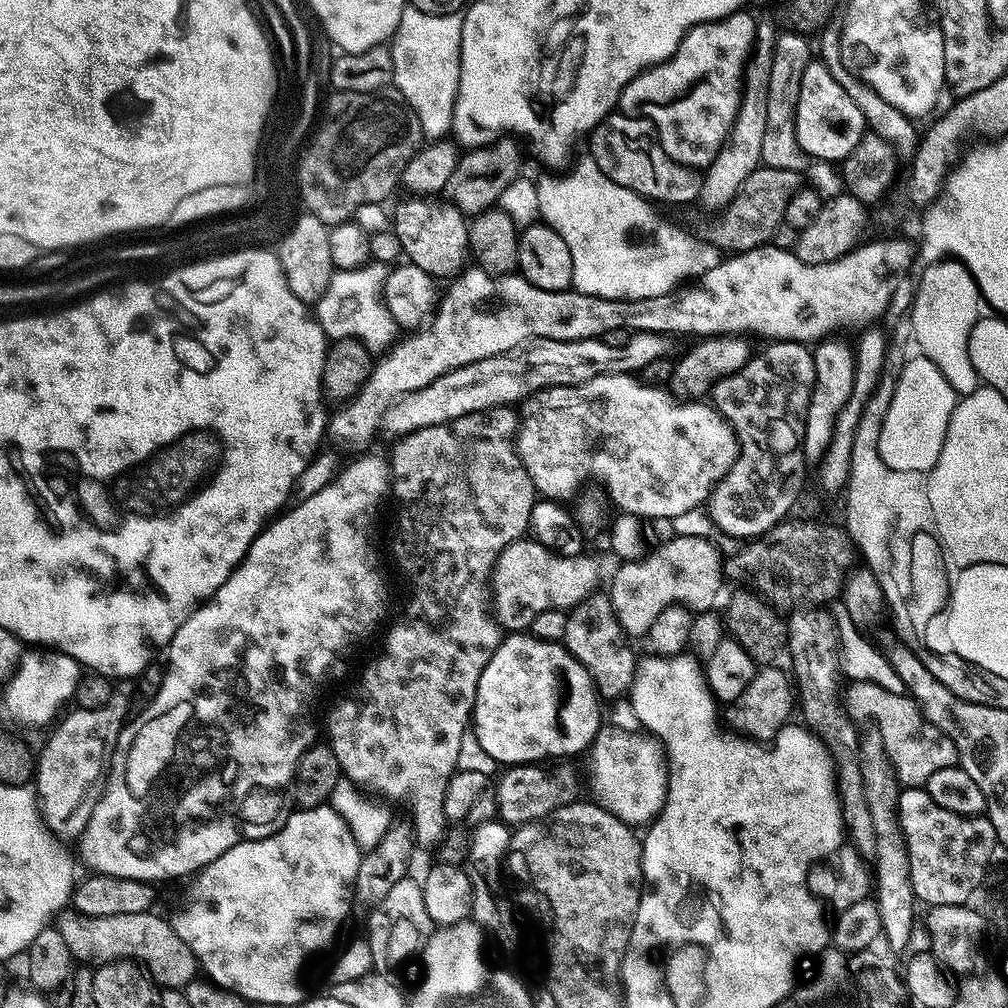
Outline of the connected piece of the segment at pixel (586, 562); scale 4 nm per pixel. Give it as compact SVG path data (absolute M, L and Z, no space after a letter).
M521 538L514 541L492 568L490 581L490 612L501 629L509 633L531 629L534 618L546 610L571 610L597 591L600 568L592 556L562 556L537 540Z

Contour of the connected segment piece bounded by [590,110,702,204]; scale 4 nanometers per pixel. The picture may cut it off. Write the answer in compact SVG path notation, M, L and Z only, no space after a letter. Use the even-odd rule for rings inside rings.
M613 111L601 124L596 125L590 133L592 139L592 152L590 158L606 174L606 178L613 180L618 186L628 188L631 192L637 192L645 201L657 202L661 200L664 204L688 204L699 201L702 176L695 168L687 168L685 164L674 162L666 150L662 150L660 140L656 137L656 127L642 116L626 116L623 112Z

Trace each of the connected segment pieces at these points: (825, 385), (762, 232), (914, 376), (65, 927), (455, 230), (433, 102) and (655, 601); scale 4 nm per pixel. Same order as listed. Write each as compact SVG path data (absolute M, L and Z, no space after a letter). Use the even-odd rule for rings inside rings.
M827 338L819 341L811 349L814 362L814 386L810 394L810 402L804 419L804 438L802 451L805 461L819 462L826 454L826 446L830 446L830 438L834 436L834 422L838 418L838 410L842 410L846 398L850 398L850 390L854 386L854 348L839 338Z
M767 166L756 168L746 178L746 182L742 182L738 194L731 203L723 209L722 218L716 226L712 222L701 224L703 236L716 247L728 250L724 252L734 254L769 243L778 225L784 221L787 203L802 186L800 179L801 173L794 170L778 170Z
M913 356L913 360L911 357L904 361L904 369L900 371L900 377L894 386L894 398L890 398L890 410L886 410L886 418L882 422L882 434L878 434L878 454L885 469L893 474L931 472L942 450L942 438L946 435L944 423L948 417L948 410L952 407L952 392L949 392L946 378L942 378L938 366L934 366L934 362L930 362L925 356Z
M64 910L55 917L54 927L62 934L66 946L70 946L73 961L96 960L95 963L101 965L111 960L134 960L146 969L157 985L183 989L197 979L196 956L190 946L178 938L171 923L154 913L149 910L138 914L87 916L75 910Z
M413 195L412 200L404 200L394 208L394 231L400 251L411 263L421 267L426 274L435 278L455 277L464 271L470 260L468 242L469 221L465 213L444 198L425 198ZM441 199L441 200L438 200ZM468 260L468 261L467 261Z
M406 6L398 22L398 30L392 35L390 47L394 58L395 91L403 96L406 103L418 114L420 125L429 141L447 137L452 130L452 116L456 113L456 95L460 86L460 43L462 42L463 15L460 12L450 14L426 14L422 10Z
M704 536L672 538L656 550L651 549L639 560L623 561L619 566L612 578L608 595L621 631L629 637L647 635L654 618L674 604L683 604L693 614L710 611L717 607L716 599L720 596L720 552Z

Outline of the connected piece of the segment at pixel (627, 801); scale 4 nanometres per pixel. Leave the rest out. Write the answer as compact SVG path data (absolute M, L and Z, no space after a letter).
M601 727L586 752L588 774L592 778L593 794L600 796L596 798L601 808L615 813L625 822L631 821L632 812L636 812L637 822L647 825L659 816L668 793L666 756L651 735L636 732Z

